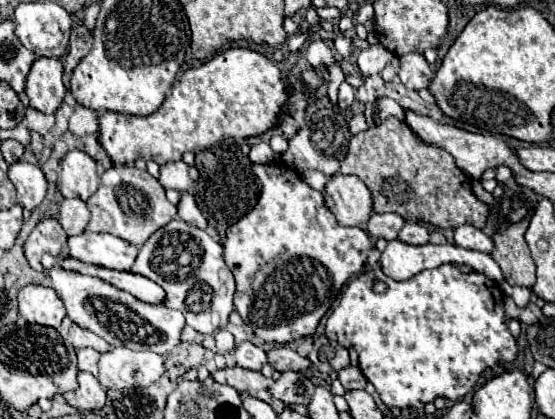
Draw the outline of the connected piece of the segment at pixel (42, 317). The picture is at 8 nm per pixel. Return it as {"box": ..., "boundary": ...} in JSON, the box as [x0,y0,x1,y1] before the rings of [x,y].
{"box":[19,286,65,328],"boundary":[[[25,286],[19,290],[19,314],[25,322],[59,328],[65,318],[65,306],[53,288]]]}

